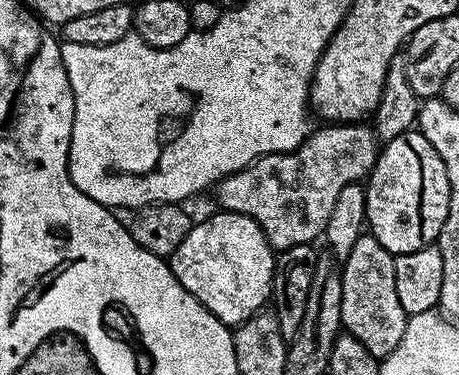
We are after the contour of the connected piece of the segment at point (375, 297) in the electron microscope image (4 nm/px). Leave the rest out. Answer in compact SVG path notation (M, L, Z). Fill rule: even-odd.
M363 235L356 240L355 247L341 265L341 324L344 332L359 339L359 343L363 343L363 347L367 347L367 351L371 351L371 355L378 359L391 355L391 351L399 346L407 318L403 303L399 303L399 294L395 292L393 258L394 254L389 253L379 239Z

